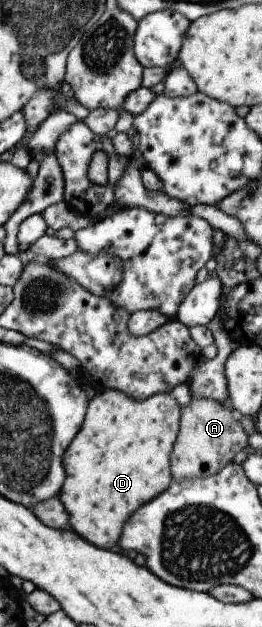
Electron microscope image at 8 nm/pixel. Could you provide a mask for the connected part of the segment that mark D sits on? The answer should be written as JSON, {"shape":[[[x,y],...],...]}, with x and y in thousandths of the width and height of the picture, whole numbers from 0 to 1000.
{"shape":[[[370,620],[359,635],[336,640],[309,686],[294,687],[240,724],[248,769],[218,793],[263,823],[271,845],[370,874],[447,874],[485,826],[588,791],[615,788],[656,767],[645,735],[676,695],[687,652],[660,632],[637,627],[592,627],[523,641],[450,622]]]}

